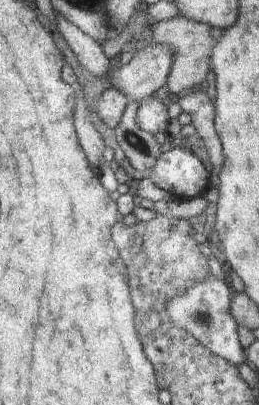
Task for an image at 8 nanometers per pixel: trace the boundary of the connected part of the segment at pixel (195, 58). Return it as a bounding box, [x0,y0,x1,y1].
[151,16,217,99]

